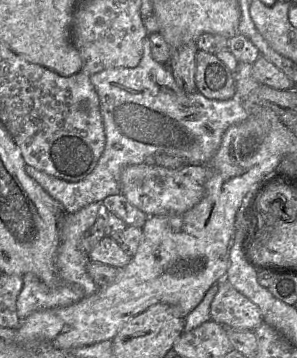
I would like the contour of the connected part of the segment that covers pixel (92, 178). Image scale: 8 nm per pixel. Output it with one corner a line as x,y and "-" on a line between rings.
148,35
143,52
134,68
102,70
90,76
99,97
103,119
105,147
93,171
78,182
60,179
43,184
67,214
77,212
91,203
121,194
120,178
125,167
138,165
154,154
180,157
189,165
208,165
216,154
222,137
232,125
248,119
249,114
236,99
208,99
201,93
187,93
180,88
168,65
158,63
151,54

